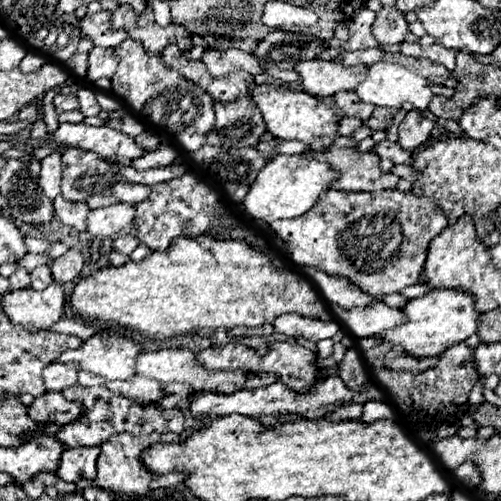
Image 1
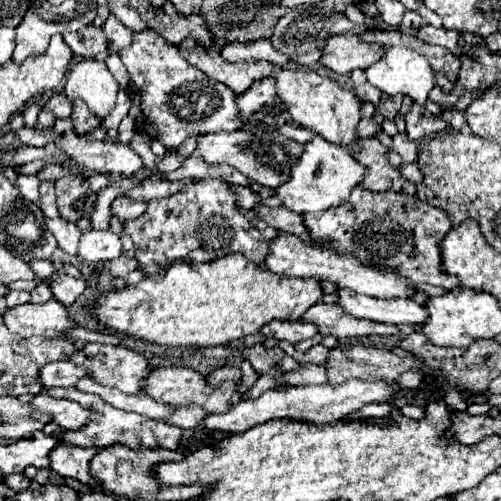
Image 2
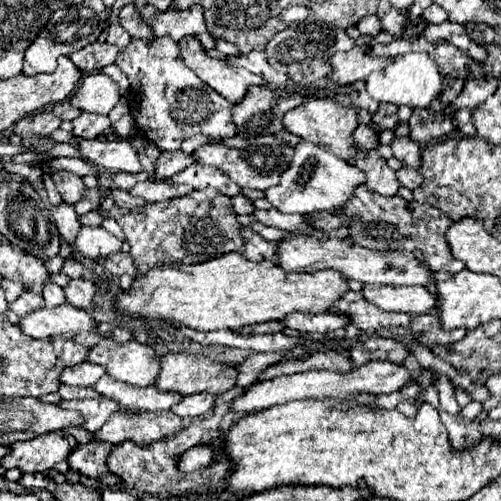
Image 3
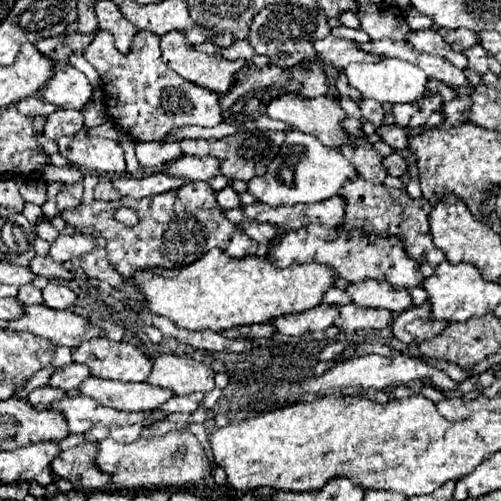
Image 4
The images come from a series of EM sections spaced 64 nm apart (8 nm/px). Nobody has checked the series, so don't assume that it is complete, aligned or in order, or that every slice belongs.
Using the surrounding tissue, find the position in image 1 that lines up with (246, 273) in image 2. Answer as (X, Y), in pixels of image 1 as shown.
(260, 259)

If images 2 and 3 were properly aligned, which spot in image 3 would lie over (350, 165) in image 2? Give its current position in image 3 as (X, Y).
(336, 169)

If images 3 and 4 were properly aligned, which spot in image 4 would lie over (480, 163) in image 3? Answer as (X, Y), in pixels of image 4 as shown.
(461, 148)

